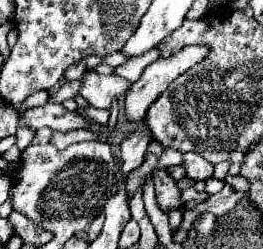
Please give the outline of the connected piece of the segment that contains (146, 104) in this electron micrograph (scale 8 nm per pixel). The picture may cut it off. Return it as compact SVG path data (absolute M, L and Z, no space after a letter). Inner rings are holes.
M187 45L171 57L159 57L155 63L145 67L139 81L133 83L131 91L125 97L125 115L129 121L141 121L157 101L157 97L175 81L179 75L187 73L193 65L203 61L211 47L207 45Z

